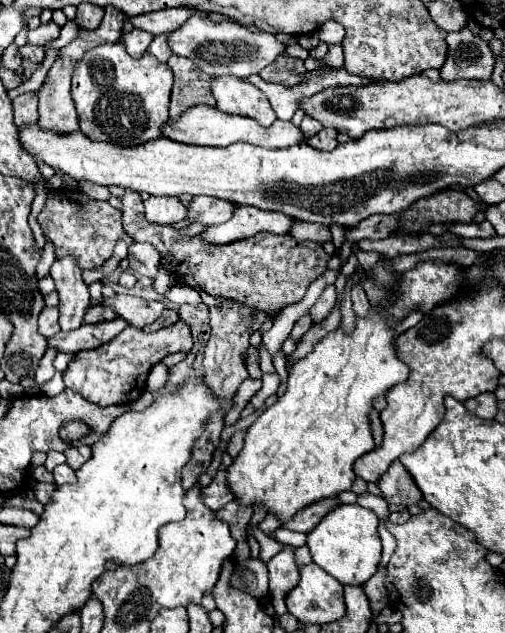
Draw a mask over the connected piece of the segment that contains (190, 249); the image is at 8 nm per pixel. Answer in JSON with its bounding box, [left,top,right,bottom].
[123,189,329,313]

